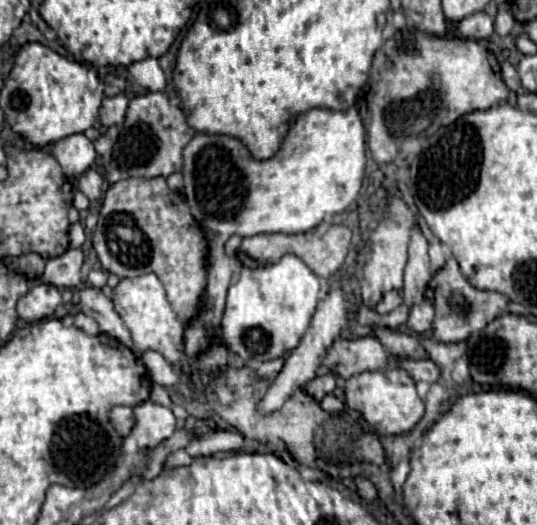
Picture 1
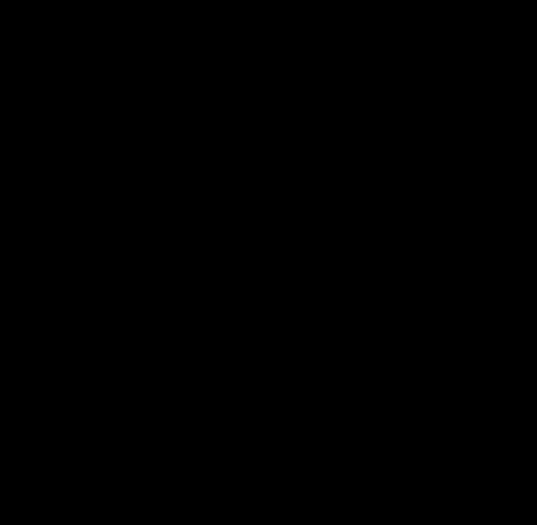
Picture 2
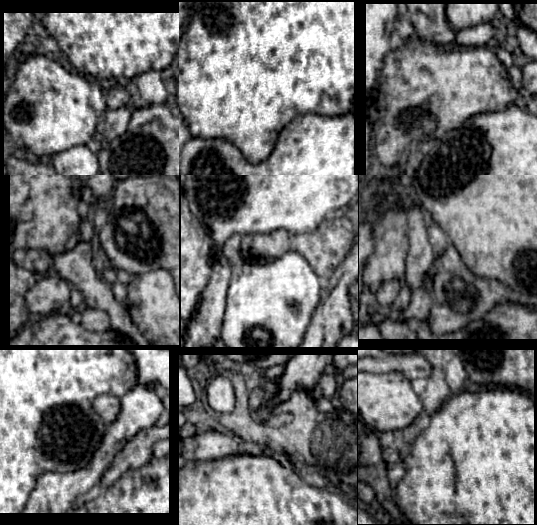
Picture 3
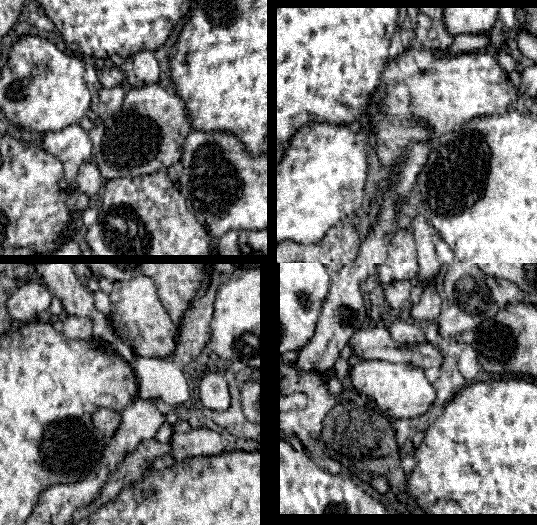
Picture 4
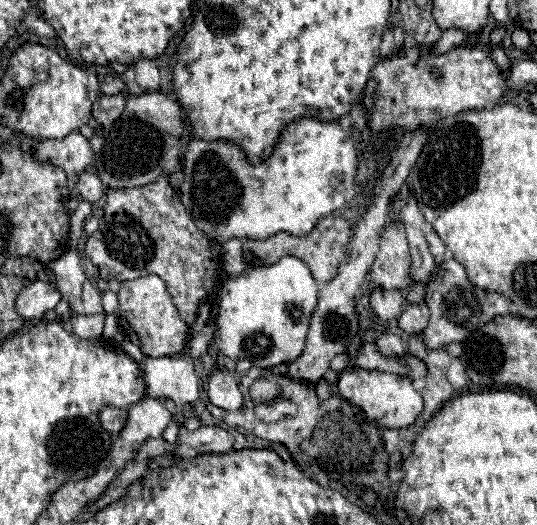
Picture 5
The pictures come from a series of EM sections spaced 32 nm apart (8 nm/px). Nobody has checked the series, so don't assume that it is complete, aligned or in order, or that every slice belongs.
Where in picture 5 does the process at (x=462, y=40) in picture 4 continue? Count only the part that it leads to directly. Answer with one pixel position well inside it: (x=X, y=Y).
(x=452, y=38)

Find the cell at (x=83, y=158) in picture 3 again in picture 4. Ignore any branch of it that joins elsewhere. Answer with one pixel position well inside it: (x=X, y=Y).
(x=71, y=145)

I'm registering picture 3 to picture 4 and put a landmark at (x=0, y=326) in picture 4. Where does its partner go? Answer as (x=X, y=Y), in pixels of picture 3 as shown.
(x=17, y=319)

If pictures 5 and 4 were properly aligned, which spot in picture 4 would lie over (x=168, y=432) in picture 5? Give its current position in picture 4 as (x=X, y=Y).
(x=159, y=433)

